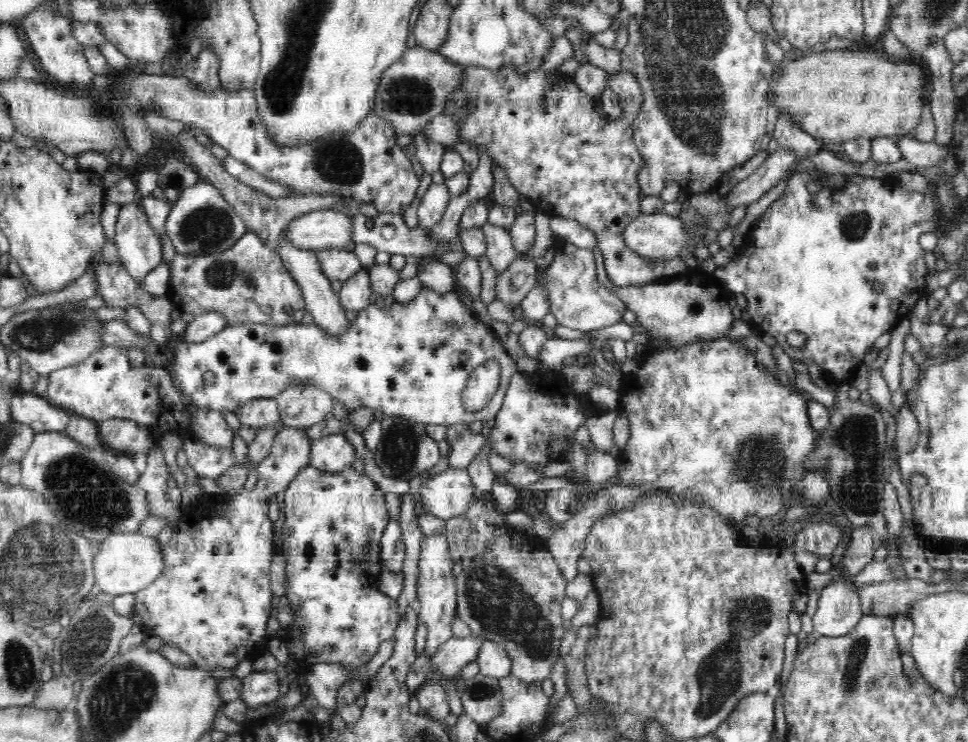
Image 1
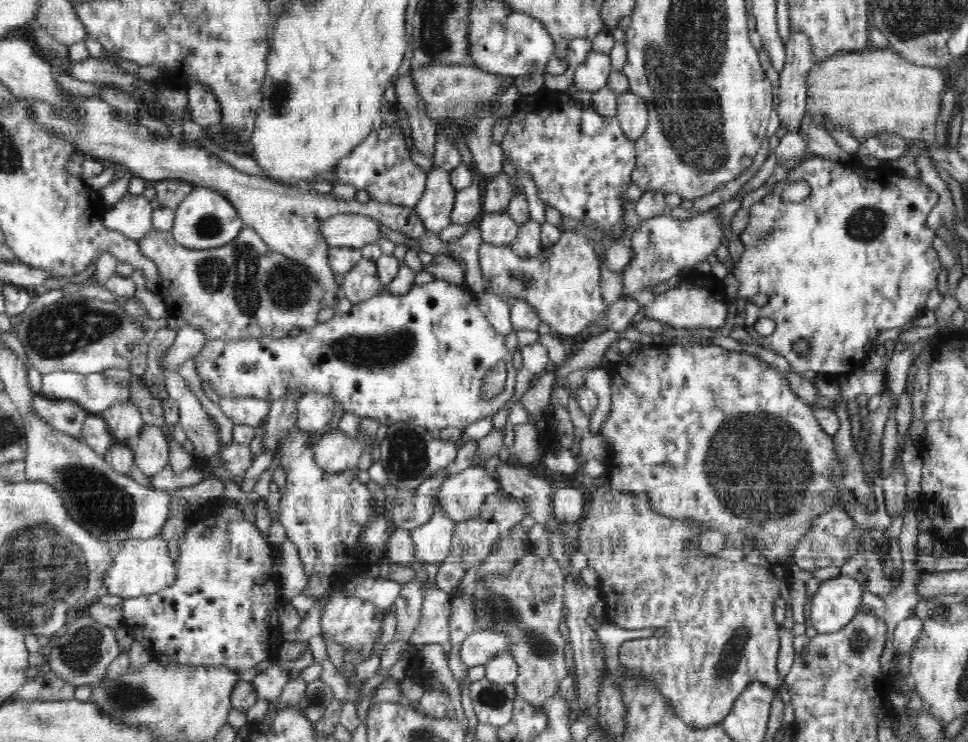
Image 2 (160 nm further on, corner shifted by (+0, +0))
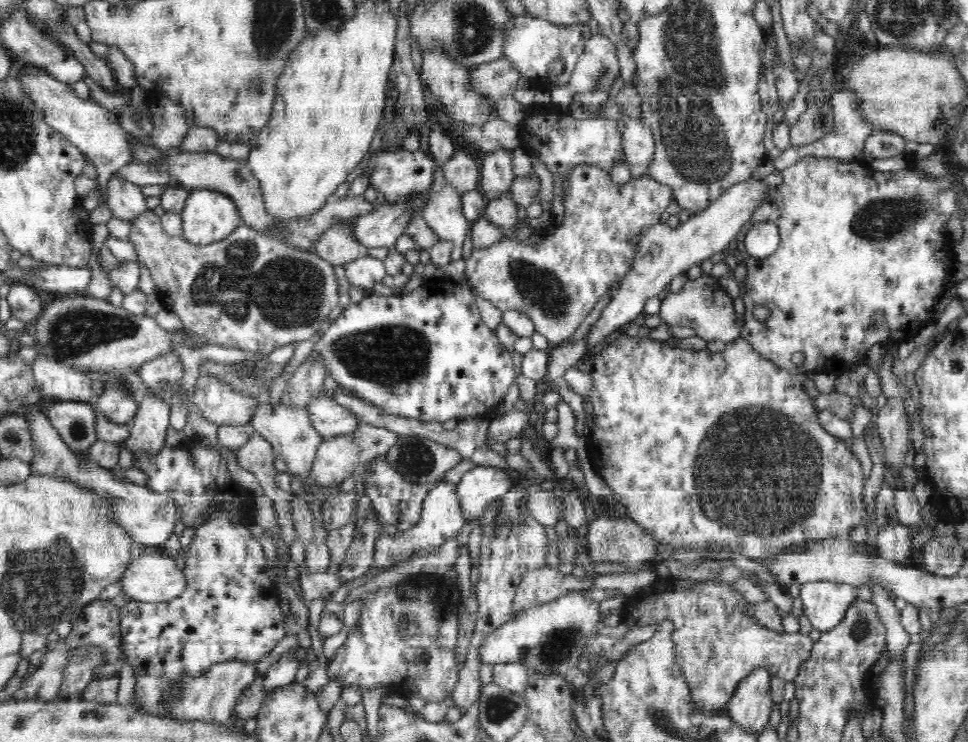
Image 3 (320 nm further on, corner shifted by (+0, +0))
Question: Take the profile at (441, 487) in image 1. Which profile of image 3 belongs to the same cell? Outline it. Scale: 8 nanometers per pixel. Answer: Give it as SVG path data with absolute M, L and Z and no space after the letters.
M475 465L456 484L456 493L464 518L478 519L495 498L506 494L515 485L510 472L494 465Z

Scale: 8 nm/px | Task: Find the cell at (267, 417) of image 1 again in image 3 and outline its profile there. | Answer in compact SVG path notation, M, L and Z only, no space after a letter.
M211 376L197 378L191 398L200 414L218 426L248 424L259 402Z

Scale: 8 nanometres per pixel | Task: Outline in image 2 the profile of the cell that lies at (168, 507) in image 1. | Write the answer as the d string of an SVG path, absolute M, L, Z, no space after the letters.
M144 425L133 453L135 466L149 478L169 464L168 440L162 426Z

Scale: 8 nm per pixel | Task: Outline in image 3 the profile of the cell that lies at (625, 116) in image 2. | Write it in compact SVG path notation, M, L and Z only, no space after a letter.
M623 115L620 121L621 139L625 152L625 163L633 177L643 177L654 160L655 140L650 129L642 120L628 119Z

